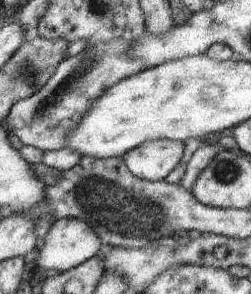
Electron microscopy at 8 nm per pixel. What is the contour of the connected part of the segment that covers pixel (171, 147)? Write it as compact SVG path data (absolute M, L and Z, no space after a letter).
M169 139L147 141L128 150L123 156L123 162L131 174L139 179L161 181L181 165L183 149L183 141Z

